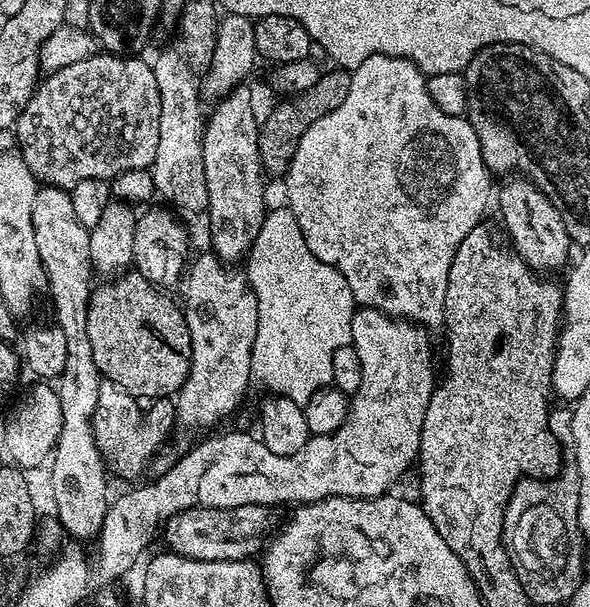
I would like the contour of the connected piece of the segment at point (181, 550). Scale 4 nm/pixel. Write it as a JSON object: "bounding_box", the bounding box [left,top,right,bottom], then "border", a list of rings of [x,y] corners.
{"bounding_box":[161,505,283,559],"border":[[[261,505],[190,507],[177,512],[162,524],[161,539],[163,535],[168,552],[184,555],[187,559],[251,559],[262,552],[267,538],[280,528],[283,517],[279,513],[276,507]]]}

